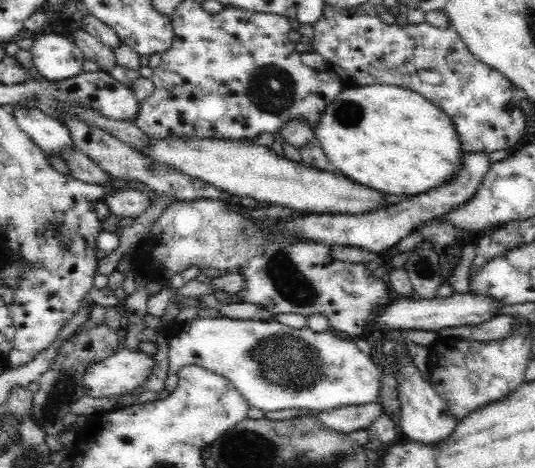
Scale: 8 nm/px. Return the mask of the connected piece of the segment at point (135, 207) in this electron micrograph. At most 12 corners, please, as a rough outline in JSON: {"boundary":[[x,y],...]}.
{"boundary":[[135,188],[110,190],[108,211],[137,217],[150,205]]}

